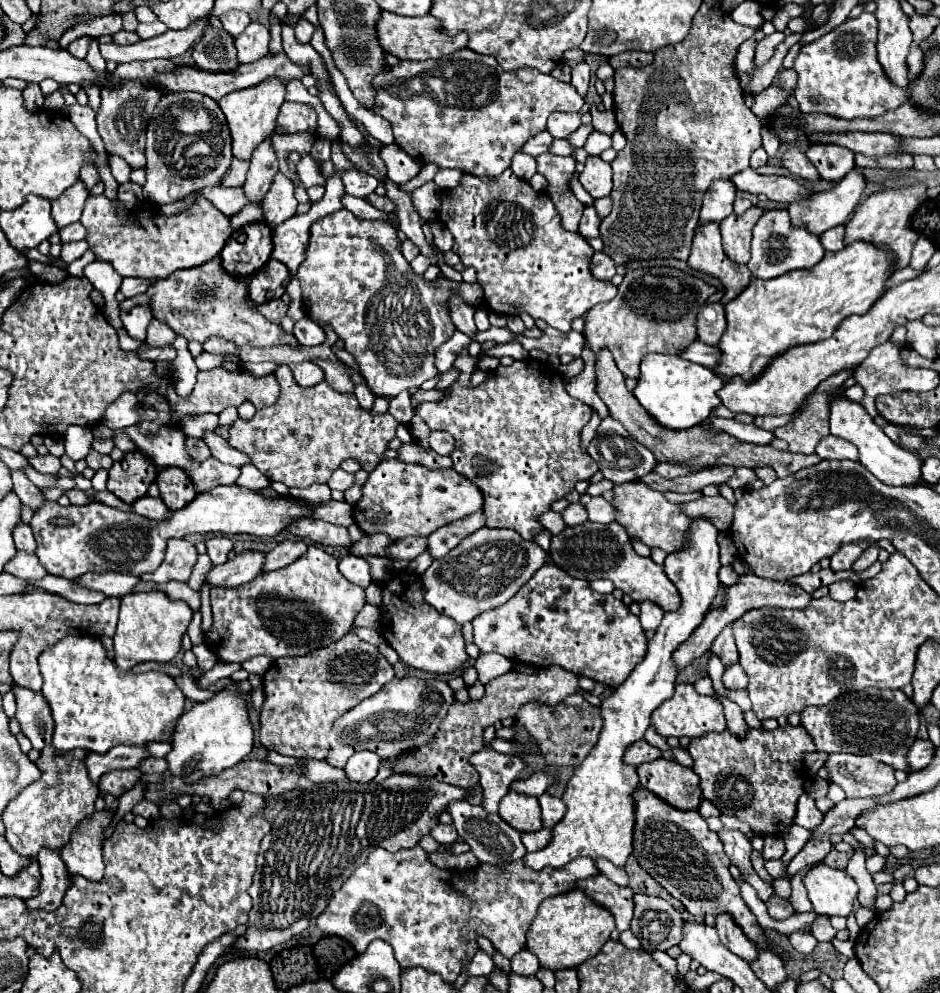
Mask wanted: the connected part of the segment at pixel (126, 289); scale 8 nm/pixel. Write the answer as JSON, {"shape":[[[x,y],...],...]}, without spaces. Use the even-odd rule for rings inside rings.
{"shape":[[[124,278],[122,280],[122,286],[120,286],[120,292],[126,296],[126,298],[132,298],[136,294],[142,294],[150,288],[152,280],[148,278]]]}

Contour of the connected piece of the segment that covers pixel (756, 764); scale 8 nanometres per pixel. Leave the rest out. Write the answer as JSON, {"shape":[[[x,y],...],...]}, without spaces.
{"shape":[[[802,726],[776,730],[748,728],[744,738],[732,732],[708,732],[692,738],[688,752],[694,760],[694,772],[700,776],[702,796],[714,802],[722,814],[736,816],[760,834],[782,834],[792,826],[796,802],[806,786],[804,756],[816,752],[812,736]]]}

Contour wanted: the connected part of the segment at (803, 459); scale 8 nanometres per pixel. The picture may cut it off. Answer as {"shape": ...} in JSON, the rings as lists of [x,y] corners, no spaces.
{"shape":[[[602,348],[596,354],[596,378],[598,378],[598,394],[604,400],[604,404],[610,410],[610,416],[620,420],[622,426],[630,432],[630,436],[634,436],[634,440],[638,440],[640,444],[644,444],[646,448],[650,448],[656,456],[658,462],[672,462],[672,464],[700,464],[700,466],[748,466],[748,468],[758,468],[758,466],[772,466],[778,474],[778,478],[784,478],[788,474],[794,474],[806,466],[818,464],[822,458],[818,454],[800,454],[800,452],[790,452],[790,450],[776,450],[772,446],[758,446],[758,444],[748,444],[748,442],[740,442],[738,438],[730,436],[730,434],[712,434],[710,430],[702,428],[702,424],[698,428],[688,428],[686,432],[670,432],[666,428],[658,428],[658,424],[654,424],[654,420],[650,420],[650,416],[646,416],[646,412],[642,412],[638,400],[634,400],[634,394],[618,382],[616,378],[622,378],[624,382],[624,374],[618,370],[612,354],[608,348]]]}

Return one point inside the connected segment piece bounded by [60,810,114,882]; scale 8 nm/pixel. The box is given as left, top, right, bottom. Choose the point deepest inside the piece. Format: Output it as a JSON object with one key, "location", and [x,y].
{"location":[83,856]}

